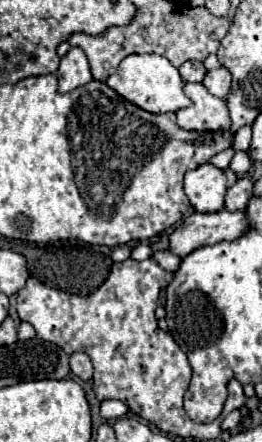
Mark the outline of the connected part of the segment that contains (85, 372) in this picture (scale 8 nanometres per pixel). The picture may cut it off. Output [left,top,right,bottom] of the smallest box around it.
[70,353,92,381]

